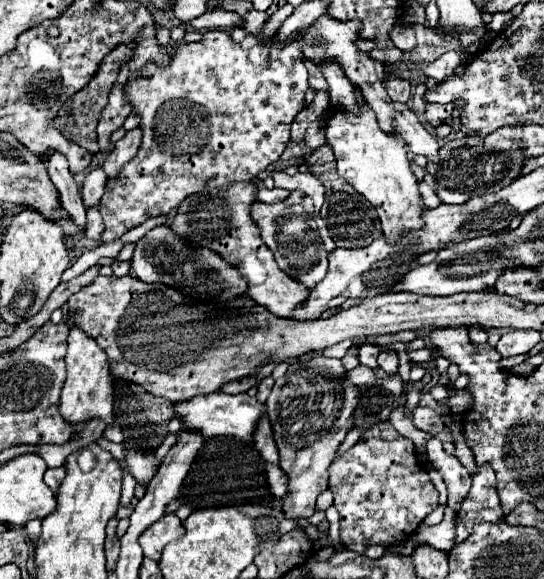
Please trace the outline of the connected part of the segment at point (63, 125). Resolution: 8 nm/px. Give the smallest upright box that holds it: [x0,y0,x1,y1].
[57,44,133,154]

